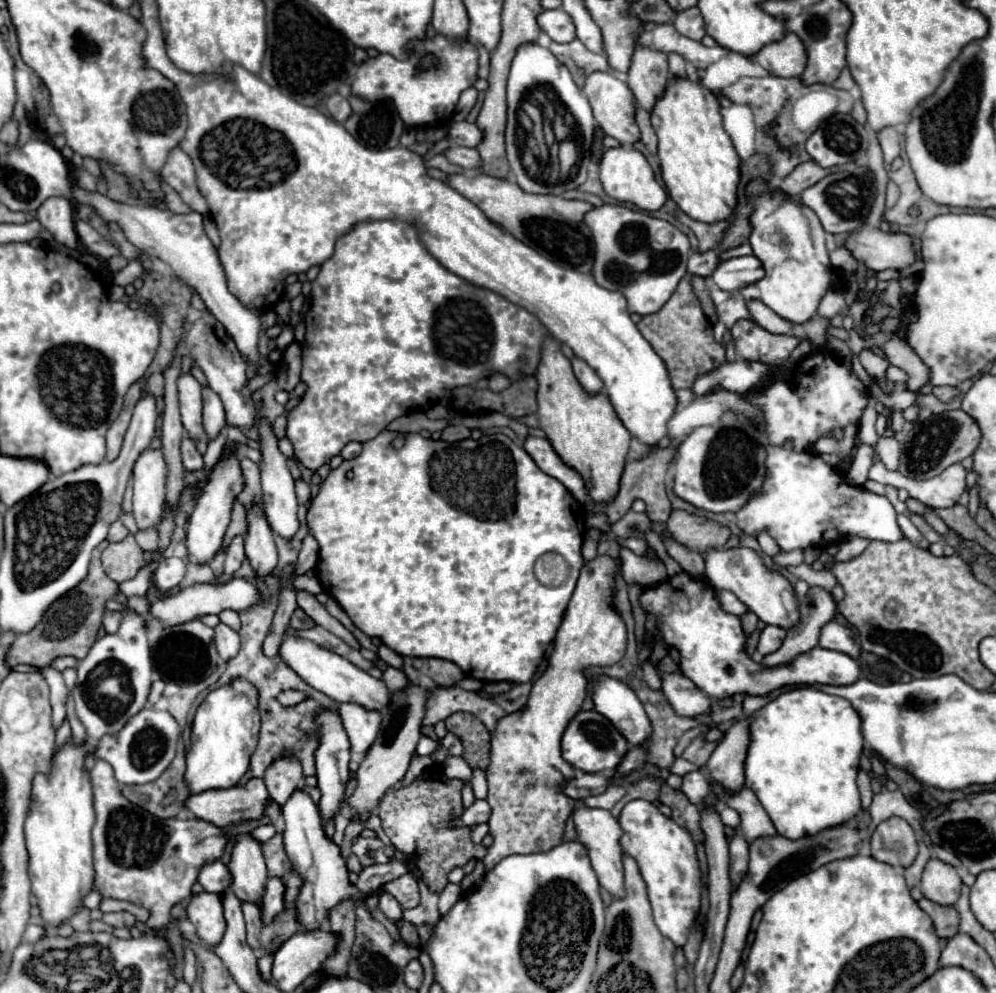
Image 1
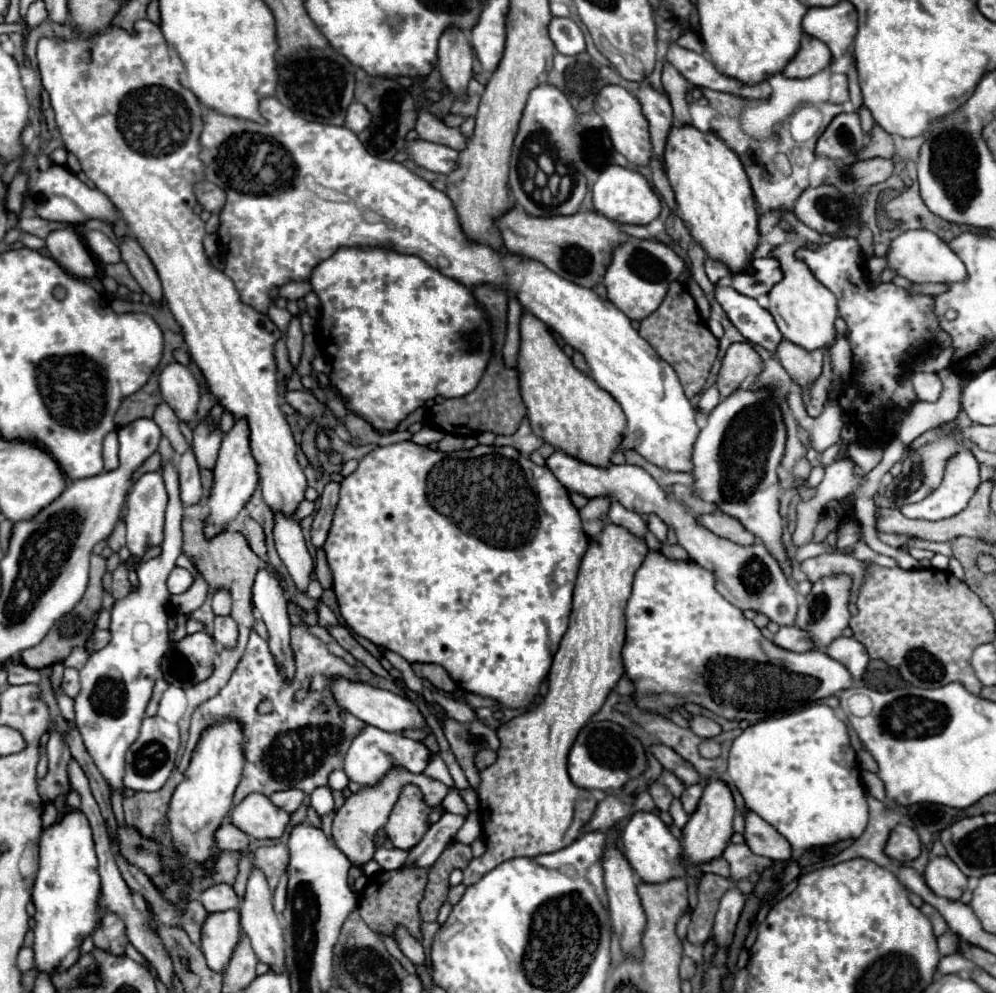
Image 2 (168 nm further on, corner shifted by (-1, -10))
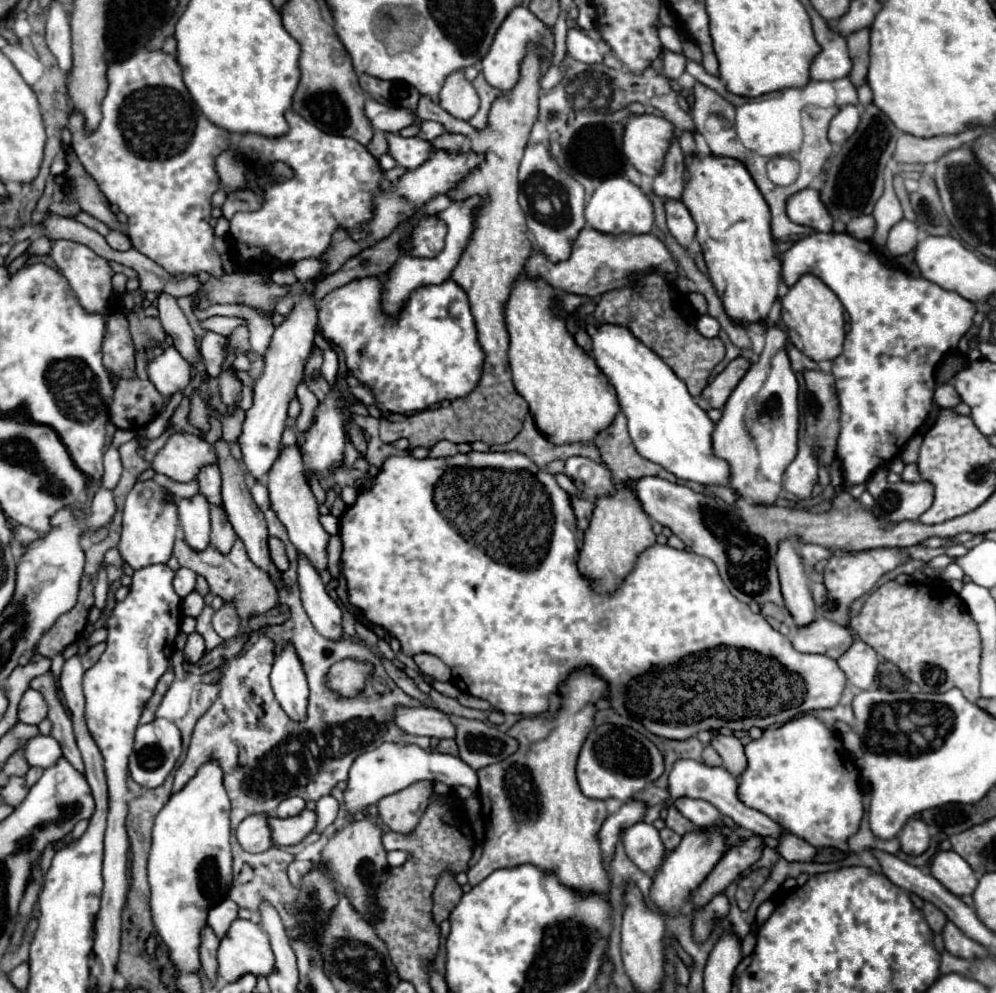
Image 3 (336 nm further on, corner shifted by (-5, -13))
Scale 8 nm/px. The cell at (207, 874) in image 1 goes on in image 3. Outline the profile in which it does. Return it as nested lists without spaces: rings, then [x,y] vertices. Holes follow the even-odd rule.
[[[225,898],[225,900],[219,902],[219,904],[215,904],[215,906],[209,910],[207,924],[213,928],[213,932],[215,932],[219,938],[225,936],[225,930],[229,928],[229,924],[233,922],[233,918],[237,918],[237,910],[239,910],[239,906],[237,906],[233,900],[229,900],[229,898]]]

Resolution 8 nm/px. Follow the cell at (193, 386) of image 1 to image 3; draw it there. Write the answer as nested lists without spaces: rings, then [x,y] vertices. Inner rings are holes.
[[[173,346],[165,348],[161,356],[153,358],[147,364],[147,374],[149,380],[165,398],[183,392],[191,382],[191,368]]]

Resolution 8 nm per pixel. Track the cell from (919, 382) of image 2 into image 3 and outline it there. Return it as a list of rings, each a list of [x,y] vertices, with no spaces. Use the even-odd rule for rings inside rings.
[[[949,382],[939,384],[939,386],[935,388],[933,400],[935,400],[941,408],[953,408],[955,404],[959,404],[959,402],[961,402],[961,398],[959,398],[959,394],[957,394],[955,386],[953,386],[953,384],[949,384]]]

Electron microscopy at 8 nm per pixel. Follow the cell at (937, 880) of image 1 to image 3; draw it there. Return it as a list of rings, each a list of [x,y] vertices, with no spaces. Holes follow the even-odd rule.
[[[953,850],[939,852],[931,862],[931,876],[941,882],[955,896],[973,894],[977,886],[977,876],[969,864]]]

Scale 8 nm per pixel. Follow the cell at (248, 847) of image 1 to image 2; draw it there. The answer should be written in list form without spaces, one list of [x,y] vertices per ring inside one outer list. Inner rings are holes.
[[[253,869],[249,875],[249,883],[247,883],[247,893],[245,899],[241,903],[241,927],[243,933],[249,937],[251,947],[257,955],[257,959],[265,965],[269,965],[269,969],[273,973],[283,973],[285,971],[285,953],[283,953],[283,927],[279,923],[277,913],[273,911],[273,893],[267,885],[265,875],[259,869]]]

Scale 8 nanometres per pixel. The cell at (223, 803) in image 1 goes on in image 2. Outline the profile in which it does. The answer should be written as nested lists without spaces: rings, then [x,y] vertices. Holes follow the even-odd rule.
[[[253,793],[231,809],[231,823],[253,839],[277,839],[285,833],[291,815],[275,807],[269,797]]]

